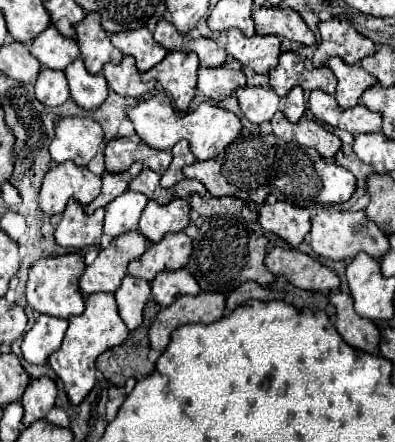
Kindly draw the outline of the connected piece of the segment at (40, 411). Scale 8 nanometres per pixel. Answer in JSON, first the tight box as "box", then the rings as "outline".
{"box":[24,377,56,425],"outline":[[[50,377],[30,379],[28,391],[24,391],[24,425],[30,425],[38,419],[44,419],[56,401],[56,383]]]}

